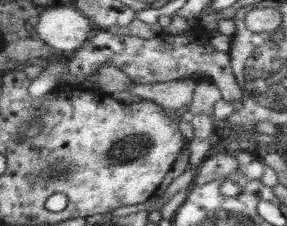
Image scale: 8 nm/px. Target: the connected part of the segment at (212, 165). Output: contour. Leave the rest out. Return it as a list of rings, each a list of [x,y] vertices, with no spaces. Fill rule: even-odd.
[[[223,150],[206,157],[198,165],[193,184],[202,186],[214,180],[226,180],[228,176],[240,169],[240,164],[234,154],[229,155]]]

